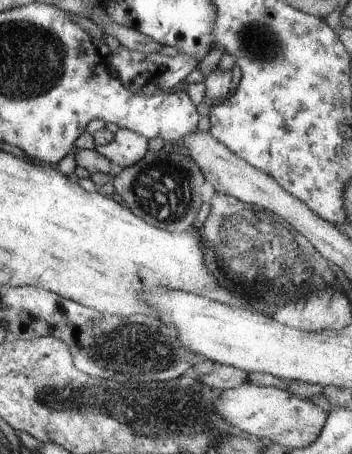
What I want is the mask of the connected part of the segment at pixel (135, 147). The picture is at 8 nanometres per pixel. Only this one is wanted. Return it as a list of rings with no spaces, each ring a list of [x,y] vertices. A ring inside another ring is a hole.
[[[119,129],[113,141],[95,148],[118,170],[140,162],[149,151],[149,140],[128,129]]]

